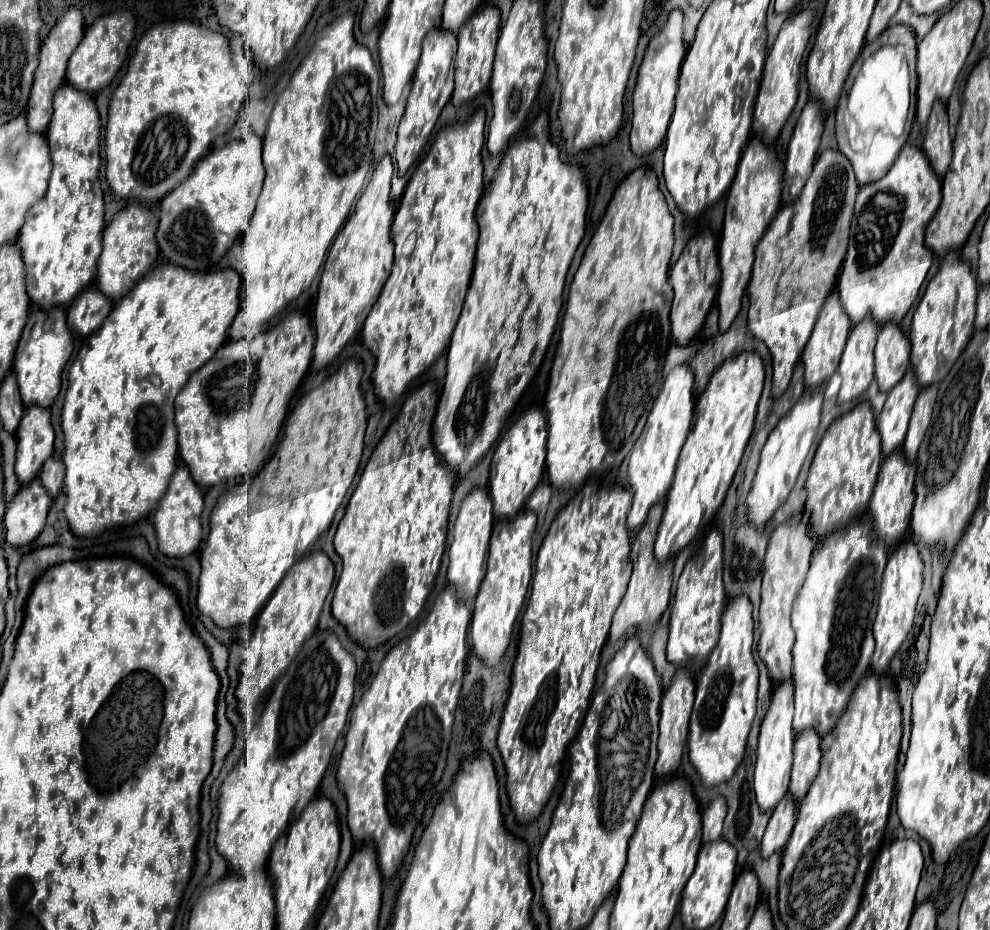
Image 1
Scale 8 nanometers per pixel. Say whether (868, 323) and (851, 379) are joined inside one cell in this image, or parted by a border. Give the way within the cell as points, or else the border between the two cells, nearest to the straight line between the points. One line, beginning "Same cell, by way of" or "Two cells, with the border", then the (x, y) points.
Same cell, by way of (852, 344)

